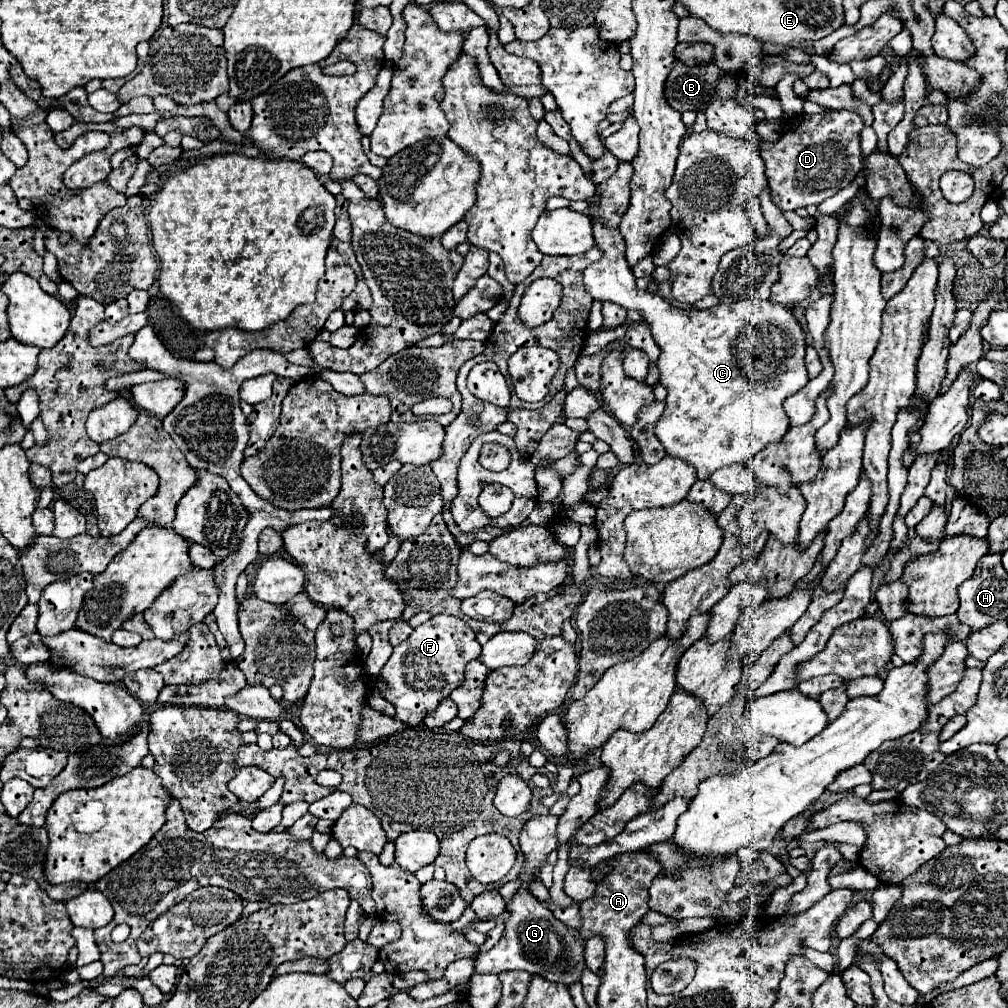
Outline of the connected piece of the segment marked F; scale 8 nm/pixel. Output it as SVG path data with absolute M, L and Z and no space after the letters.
M436 615L416 627L404 643L394 647L392 657L380 671L380 677L390 687L382 697L396 707L396 719L414 727L422 723L428 711L434 711L440 699L448 697L450 691L464 681L466 663L476 659L480 651L482 647L476 635L472 635L472 629L462 619L454 615Z

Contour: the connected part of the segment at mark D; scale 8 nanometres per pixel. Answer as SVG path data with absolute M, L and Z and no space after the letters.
M826 111L824 117L816 123L816 127L810 127L804 131L804 125L800 119L792 121L792 131L786 131L780 135L776 141L760 141L760 157L764 159L766 165L766 177L770 185L770 195L772 201L776 203L778 209L782 211L794 211L798 207L806 207L812 203L812 193L826 193L836 195L842 187L848 187L852 179L862 171L864 159L860 151L860 131L864 129L864 121L858 113L854 111Z

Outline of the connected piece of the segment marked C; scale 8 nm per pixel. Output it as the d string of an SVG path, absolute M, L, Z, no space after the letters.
M592 221L596 245L604 251L604 259L592 263L584 269L584 287L594 301L610 301L628 311L638 311L642 321L650 327L656 345L660 347L660 383L668 389L666 411L656 423L656 437L666 447L668 455L680 457L692 463L698 471L698 479L708 479L714 471L730 467L734 463L750 463L750 459L760 453L768 443L780 441L790 421L782 409L782 401L802 389L808 383L808 371L804 365L804 345L798 341L780 341L780 357L770 351L770 331L802 331L800 323L792 317L786 307L776 307L772 301L760 299L740 299L734 303L718 303L710 309L686 311L670 307L656 293L638 289L634 283L632 269L624 257L624 239L618 229L602 227Z

